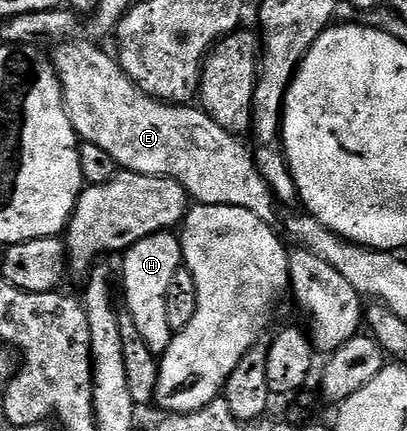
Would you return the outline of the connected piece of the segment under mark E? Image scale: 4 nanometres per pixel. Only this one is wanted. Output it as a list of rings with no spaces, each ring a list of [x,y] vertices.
[[[65,41],[55,48],[54,62],[56,74],[60,77],[60,86],[64,89],[64,108],[76,130],[77,136],[83,142],[93,143],[101,149],[106,149],[114,157],[120,169],[157,175],[178,181],[189,200],[197,204],[230,205],[238,209],[246,209],[254,213],[262,222],[275,224],[278,204],[272,195],[266,181],[258,173],[256,162],[252,160],[252,151],[243,147],[241,140],[231,135],[218,121],[214,121],[196,105],[177,105],[161,103],[160,100],[142,93],[130,81],[127,73],[120,68],[119,62],[103,51],[103,46],[92,41]]]

